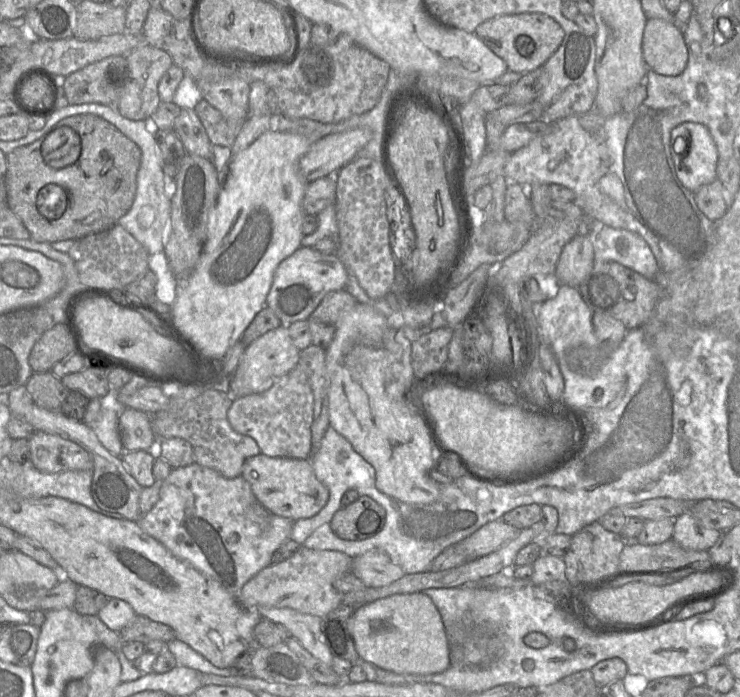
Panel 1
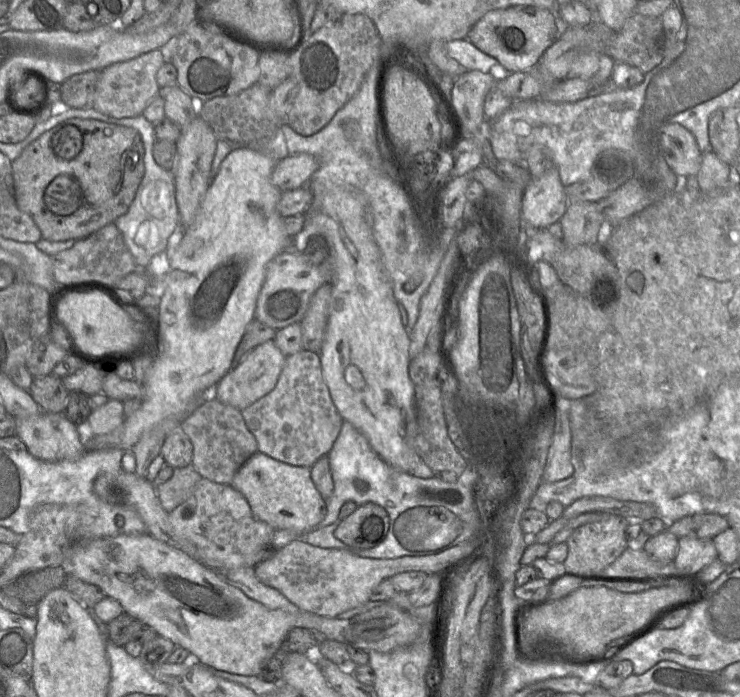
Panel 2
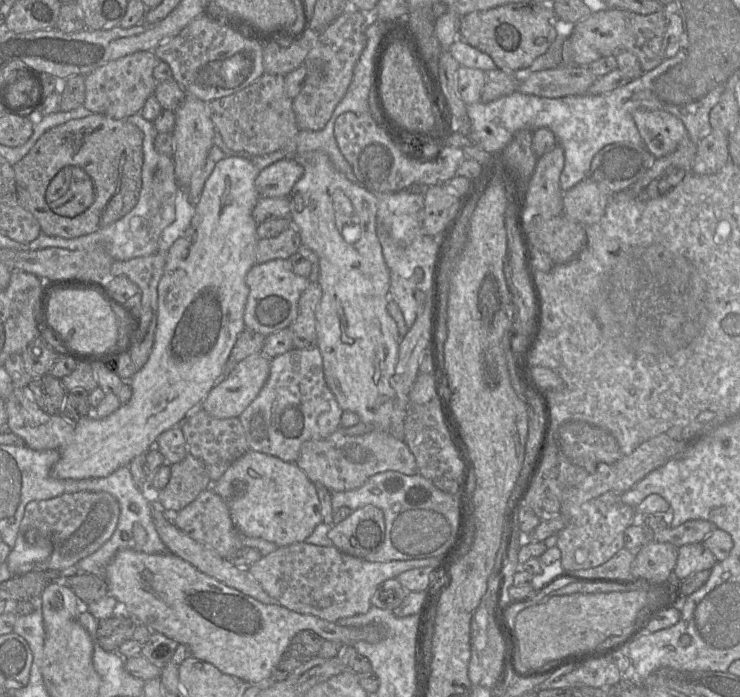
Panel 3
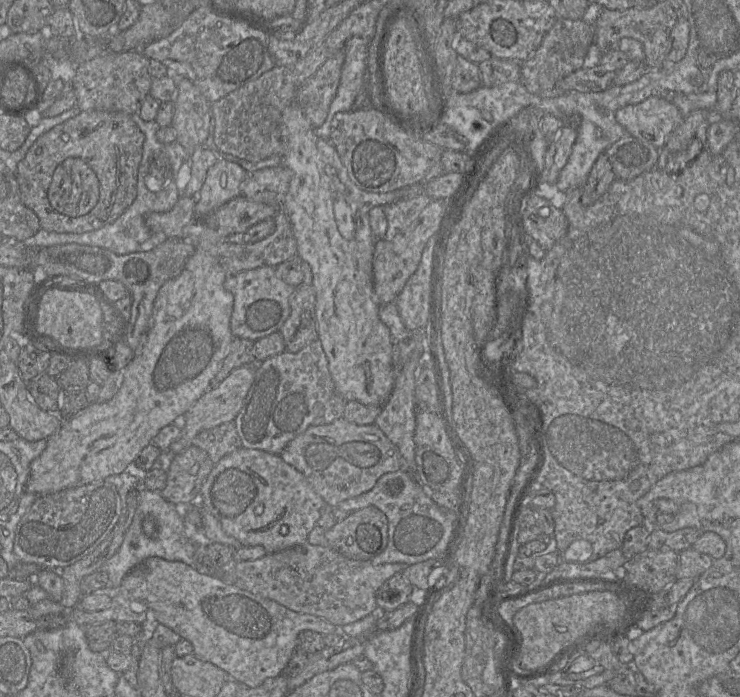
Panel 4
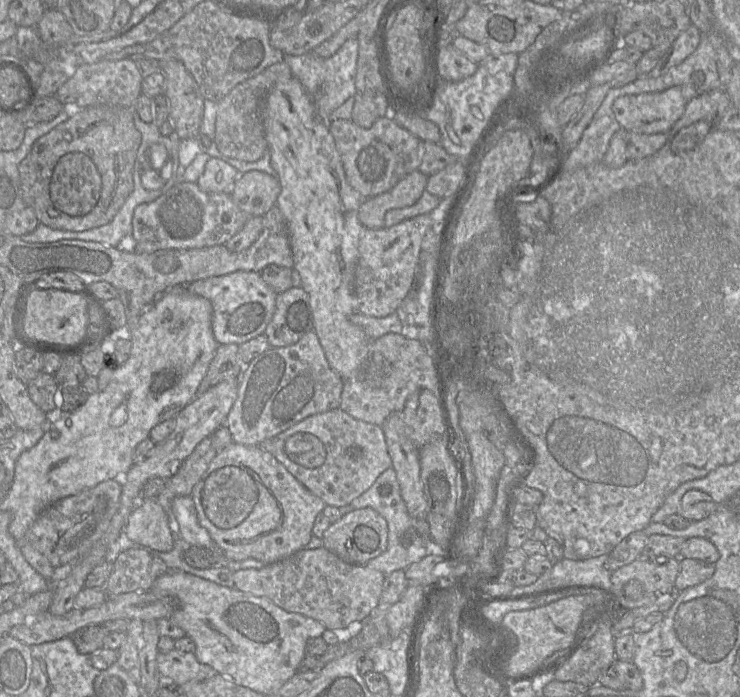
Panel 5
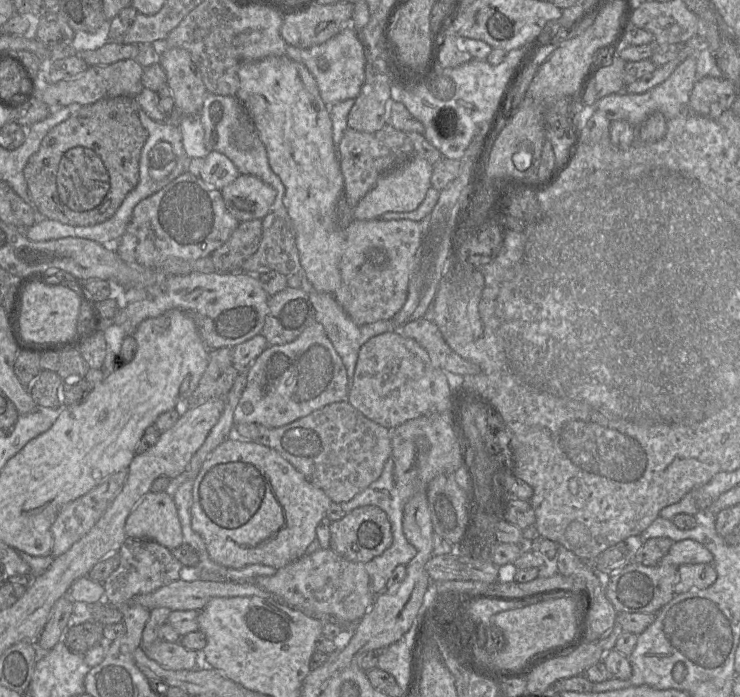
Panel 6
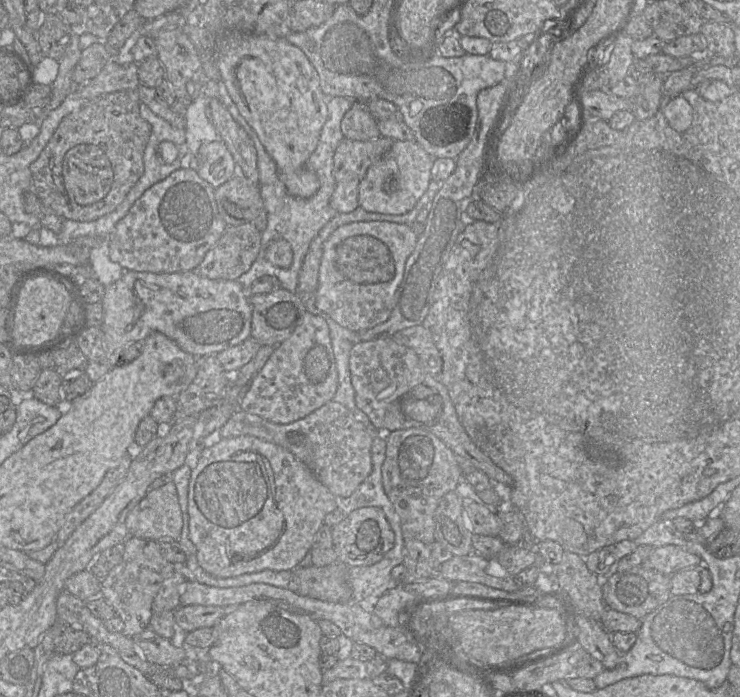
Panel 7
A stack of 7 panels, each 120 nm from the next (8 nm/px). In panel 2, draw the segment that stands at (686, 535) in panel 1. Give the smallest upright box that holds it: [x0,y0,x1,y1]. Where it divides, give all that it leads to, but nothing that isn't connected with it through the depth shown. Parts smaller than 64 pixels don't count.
[673,536,718,572]

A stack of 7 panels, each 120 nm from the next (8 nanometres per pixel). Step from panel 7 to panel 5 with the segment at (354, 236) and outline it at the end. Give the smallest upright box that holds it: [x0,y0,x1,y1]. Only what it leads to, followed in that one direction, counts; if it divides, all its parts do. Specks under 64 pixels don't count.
[354,214,431,318]

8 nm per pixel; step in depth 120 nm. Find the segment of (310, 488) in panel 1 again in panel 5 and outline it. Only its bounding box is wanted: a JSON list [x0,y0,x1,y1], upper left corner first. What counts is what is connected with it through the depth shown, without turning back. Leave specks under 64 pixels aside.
[191,442,326,565]

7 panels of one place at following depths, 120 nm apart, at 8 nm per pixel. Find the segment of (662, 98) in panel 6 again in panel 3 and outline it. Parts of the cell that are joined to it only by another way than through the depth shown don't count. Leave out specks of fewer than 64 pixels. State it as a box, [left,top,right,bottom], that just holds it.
[633,109,688,159]

